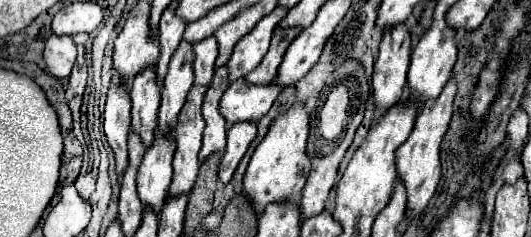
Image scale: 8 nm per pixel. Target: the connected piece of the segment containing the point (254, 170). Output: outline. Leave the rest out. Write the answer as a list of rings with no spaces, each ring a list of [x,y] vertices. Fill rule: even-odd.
[[[293,104],[285,114],[279,114],[265,134],[265,138],[255,148],[245,178],[243,192],[251,200],[257,214],[265,210],[269,202],[295,198],[303,192],[305,180],[311,170],[311,160],[307,156],[307,136],[309,136],[309,116],[305,112],[305,104]]]

